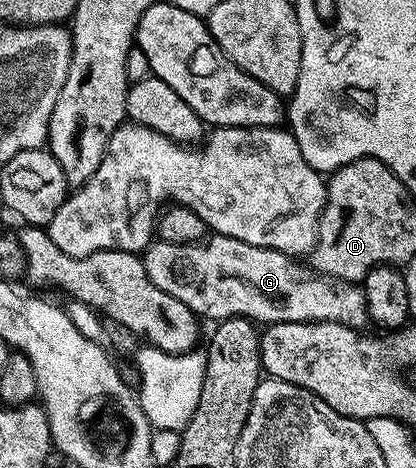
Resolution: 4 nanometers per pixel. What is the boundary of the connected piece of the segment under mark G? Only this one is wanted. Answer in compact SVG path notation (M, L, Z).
M211 233L201 242L188 244L168 244L161 240L154 240L146 247L141 259L148 272L148 280L152 280L152 284L156 284L160 292L168 292L168 296L176 296L180 304L184 304L202 320L249 318L255 324L339 322L355 328L362 328L362 325L368 322L366 292L361 285L335 281L310 268L302 270L301 264L298 263L301 261L295 260L289 254L244 244L244 240L236 240L223 234Z

